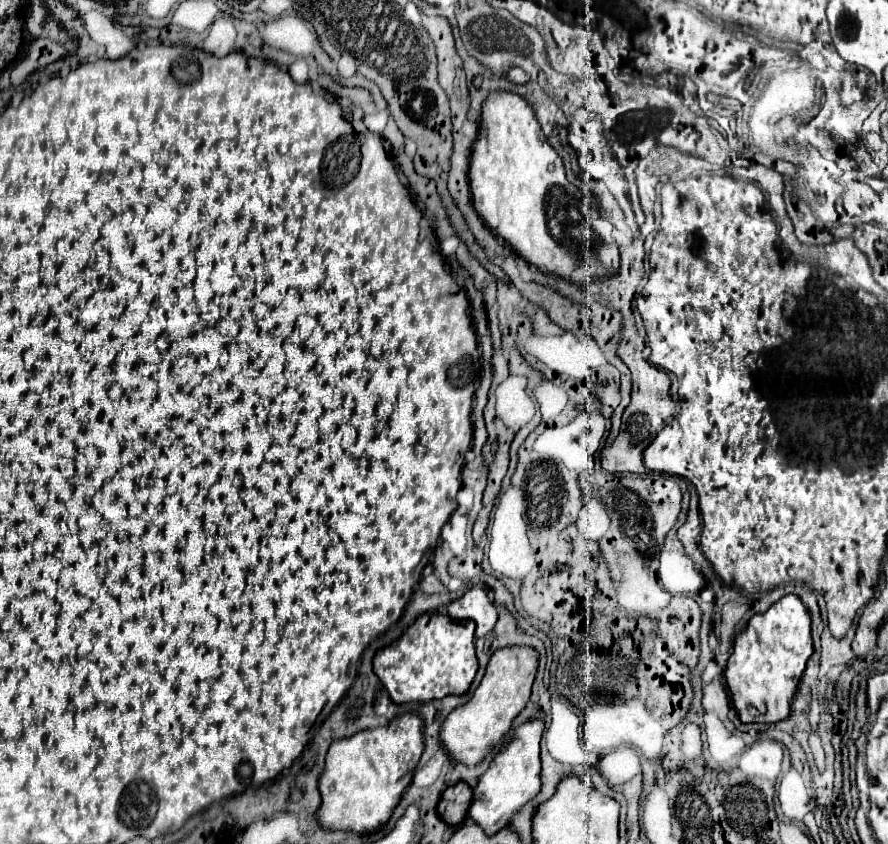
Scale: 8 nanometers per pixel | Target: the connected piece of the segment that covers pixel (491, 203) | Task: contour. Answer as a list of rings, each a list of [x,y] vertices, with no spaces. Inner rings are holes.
[[[506,90],[488,92],[480,116],[480,134],[472,146],[468,178],[476,212],[526,262],[584,286],[594,284],[600,274],[610,274],[618,268],[618,242],[614,238],[614,226],[608,220],[594,222],[596,210],[588,206],[580,190],[566,180],[562,158],[544,138],[534,108],[522,96]]]

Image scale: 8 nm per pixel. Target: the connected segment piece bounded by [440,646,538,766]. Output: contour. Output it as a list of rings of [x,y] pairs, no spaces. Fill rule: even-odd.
[[[508,646],[508,648],[496,650],[490,656],[486,674],[480,686],[476,688],[474,696],[466,704],[454,708],[444,720],[444,726],[440,728],[442,744],[454,760],[474,766],[486,754],[490,754],[490,750],[510,730],[512,720],[528,704],[536,670],[538,670],[538,652],[530,646]]]

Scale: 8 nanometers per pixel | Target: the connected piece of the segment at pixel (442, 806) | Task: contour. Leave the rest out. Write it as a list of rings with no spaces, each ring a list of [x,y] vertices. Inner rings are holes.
[[[458,782],[450,788],[446,788],[438,802],[440,818],[450,826],[462,824],[466,820],[468,806],[472,804],[472,794],[474,794],[474,790],[466,782]]]

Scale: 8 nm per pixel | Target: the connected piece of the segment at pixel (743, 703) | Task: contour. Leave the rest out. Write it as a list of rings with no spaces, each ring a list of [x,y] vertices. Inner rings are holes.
[[[784,596],[764,614],[754,614],[746,630],[736,638],[734,652],[724,672],[728,690],[732,694],[732,704],[740,720],[744,724],[776,724],[786,720],[792,712],[792,700],[812,652],[814,648],[810,634],[810,612],[798,596]],[[752,708],[758,710],[756,718],[750,712]]]

